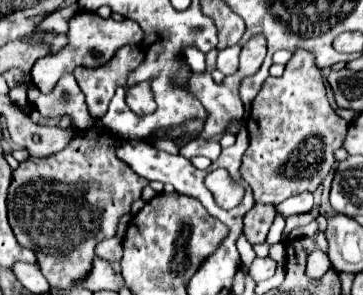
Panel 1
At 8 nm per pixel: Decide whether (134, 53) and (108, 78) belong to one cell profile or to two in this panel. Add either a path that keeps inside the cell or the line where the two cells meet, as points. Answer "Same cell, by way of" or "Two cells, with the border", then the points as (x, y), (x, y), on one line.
Same cell, by way of (121, 66)

